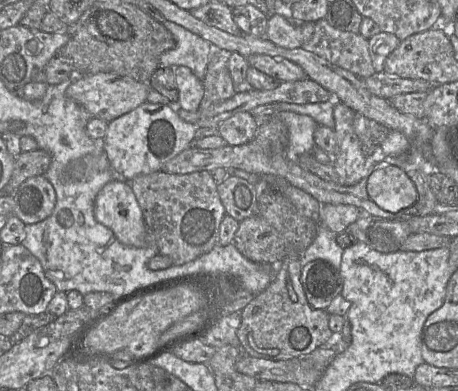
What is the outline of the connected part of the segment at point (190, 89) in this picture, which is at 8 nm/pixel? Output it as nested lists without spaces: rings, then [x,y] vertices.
[[[185,66],[174,68],[175,81],[179,92],[176,102],[177,109],[196,112],[204,97],[203,82],[197,78],[193,72]]]

